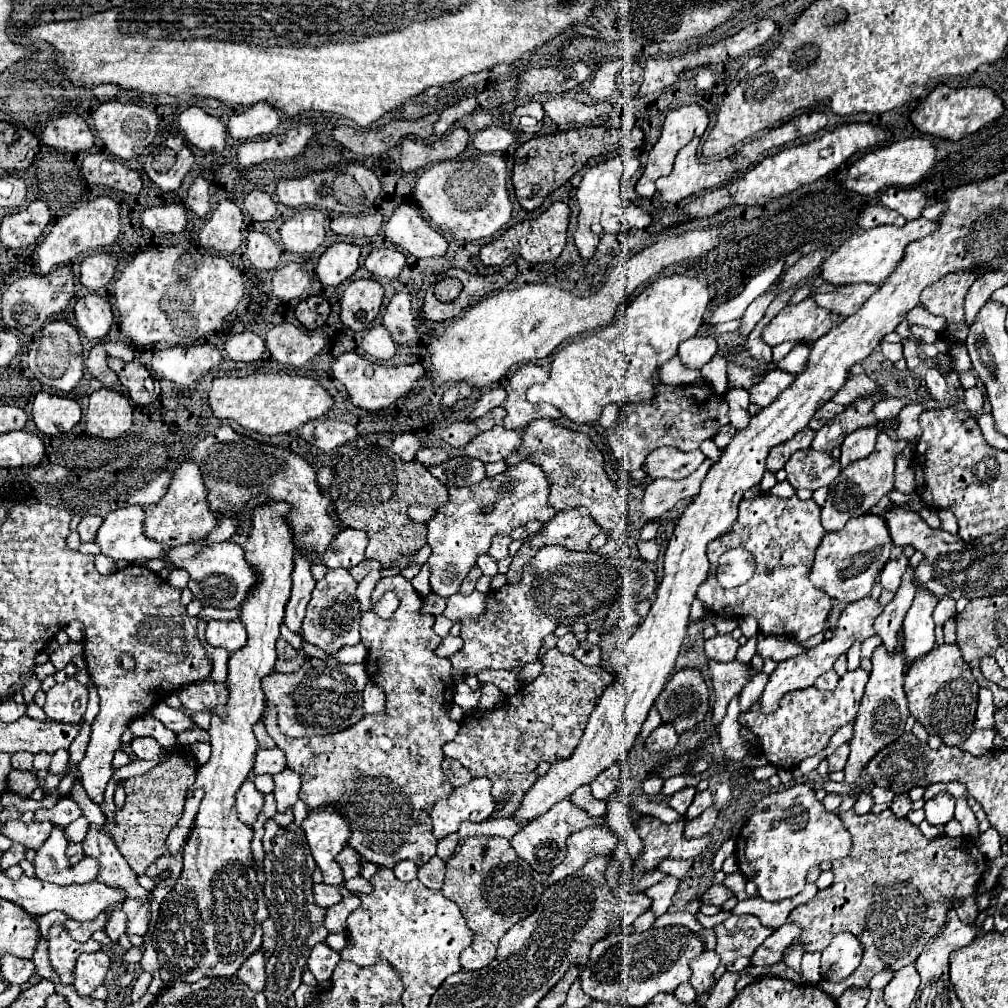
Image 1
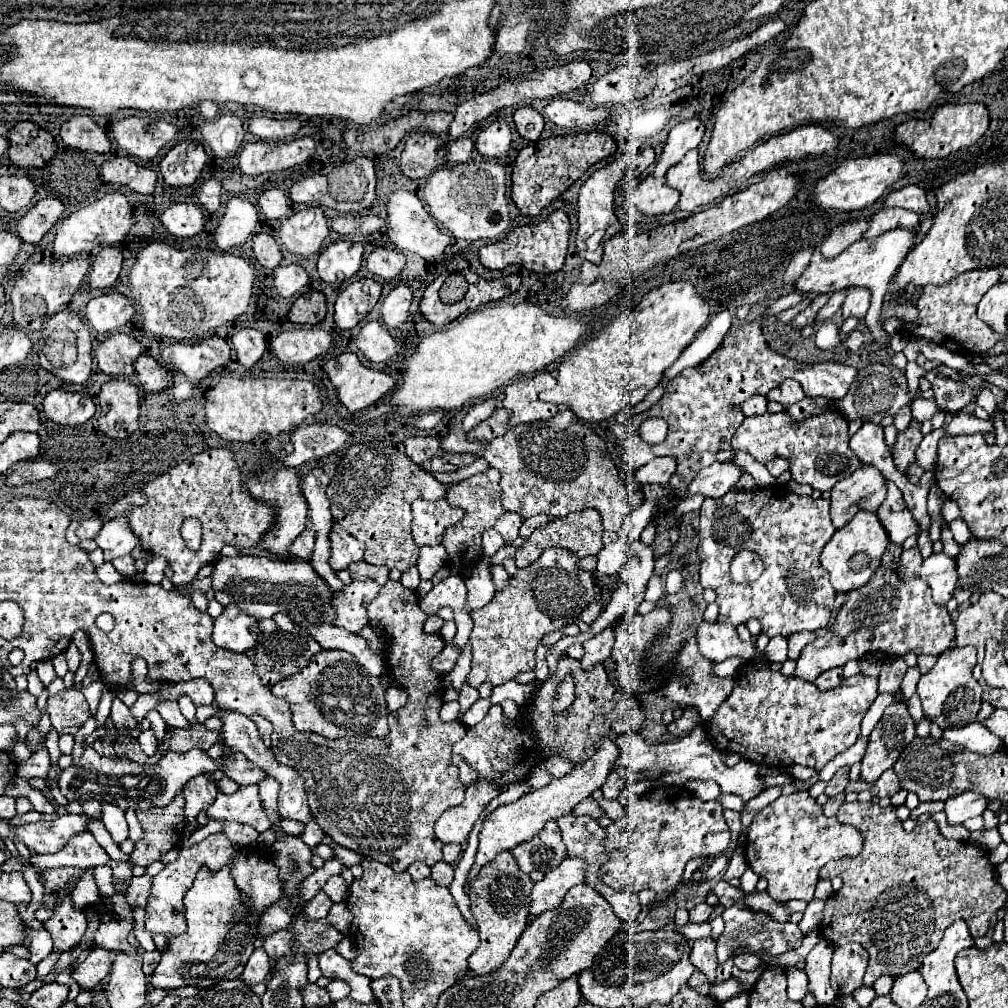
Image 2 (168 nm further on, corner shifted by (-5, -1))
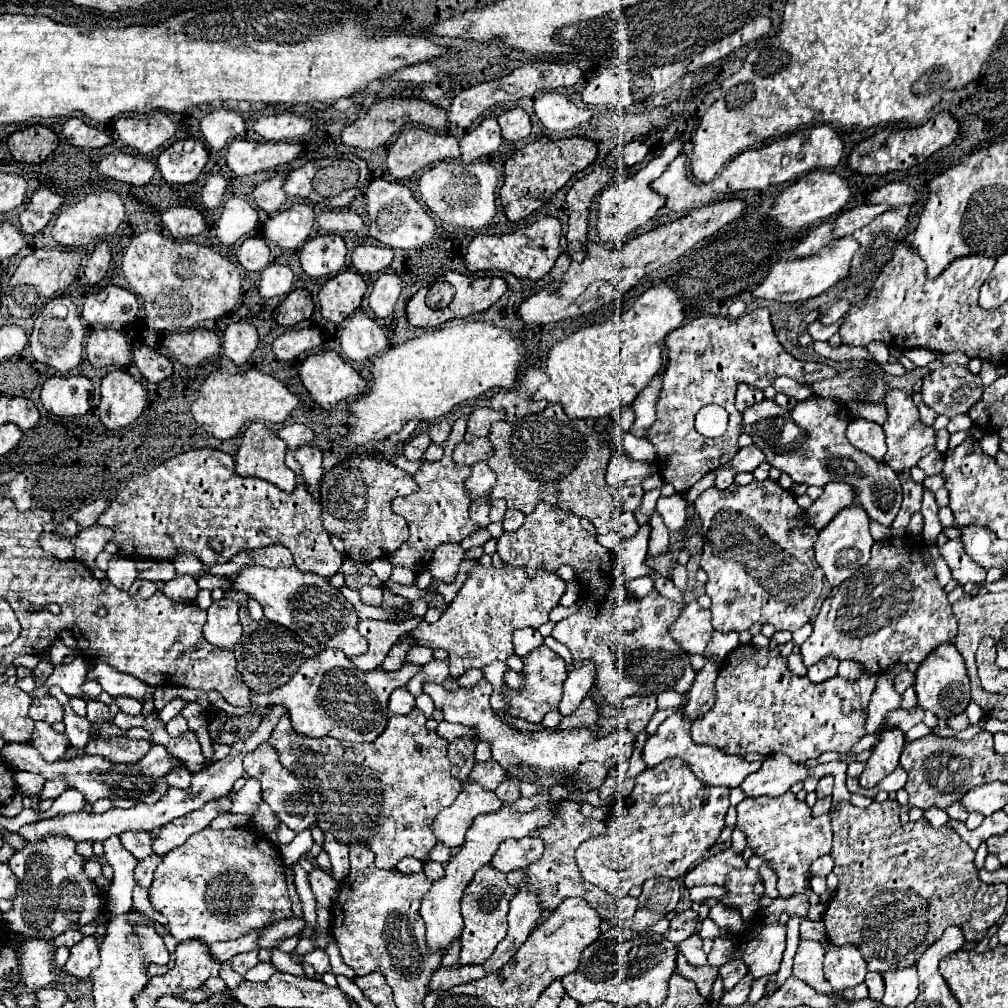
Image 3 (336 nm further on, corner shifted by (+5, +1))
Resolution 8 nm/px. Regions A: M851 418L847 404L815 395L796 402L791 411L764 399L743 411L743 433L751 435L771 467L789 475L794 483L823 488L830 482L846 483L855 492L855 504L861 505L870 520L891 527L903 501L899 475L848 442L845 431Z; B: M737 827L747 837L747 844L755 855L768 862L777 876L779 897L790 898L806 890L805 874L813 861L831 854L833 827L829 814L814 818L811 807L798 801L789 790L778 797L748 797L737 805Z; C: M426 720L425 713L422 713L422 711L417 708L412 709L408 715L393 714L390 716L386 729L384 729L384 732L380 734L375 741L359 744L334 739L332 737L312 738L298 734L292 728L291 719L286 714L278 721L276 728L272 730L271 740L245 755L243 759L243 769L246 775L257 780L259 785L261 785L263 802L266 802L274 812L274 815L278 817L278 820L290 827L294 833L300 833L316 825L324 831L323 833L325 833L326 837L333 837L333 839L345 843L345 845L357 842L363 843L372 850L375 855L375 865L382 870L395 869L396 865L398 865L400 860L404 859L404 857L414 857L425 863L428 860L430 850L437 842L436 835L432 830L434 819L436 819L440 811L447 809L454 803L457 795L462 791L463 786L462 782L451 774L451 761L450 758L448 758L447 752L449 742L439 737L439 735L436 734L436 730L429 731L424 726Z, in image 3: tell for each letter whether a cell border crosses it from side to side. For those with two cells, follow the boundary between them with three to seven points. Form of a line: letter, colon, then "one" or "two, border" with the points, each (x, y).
A: one
B: one
C: two, border (270, 741), (277, 751), (279, 760), (301, 784), (306, 801), (315, 812), (315, 824)

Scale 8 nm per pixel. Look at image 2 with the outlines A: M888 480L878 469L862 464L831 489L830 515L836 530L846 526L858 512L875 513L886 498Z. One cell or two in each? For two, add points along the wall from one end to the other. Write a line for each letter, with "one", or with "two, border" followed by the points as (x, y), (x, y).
A: one

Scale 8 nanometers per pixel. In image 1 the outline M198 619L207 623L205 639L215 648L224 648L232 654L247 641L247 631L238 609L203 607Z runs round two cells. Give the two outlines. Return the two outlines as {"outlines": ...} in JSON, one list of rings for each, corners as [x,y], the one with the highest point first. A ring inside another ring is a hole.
{"outlines":[[[[203,607],[198,619],[205,621],[205,623],[213,620],[231,621],[240,619],[240,611],[238,609],[215,609],[213,607]]],[[[241,619],[208,622],[205,639],[215,648],[224,648],[229,654],[237,652],[247,641],[247,631]]]]}

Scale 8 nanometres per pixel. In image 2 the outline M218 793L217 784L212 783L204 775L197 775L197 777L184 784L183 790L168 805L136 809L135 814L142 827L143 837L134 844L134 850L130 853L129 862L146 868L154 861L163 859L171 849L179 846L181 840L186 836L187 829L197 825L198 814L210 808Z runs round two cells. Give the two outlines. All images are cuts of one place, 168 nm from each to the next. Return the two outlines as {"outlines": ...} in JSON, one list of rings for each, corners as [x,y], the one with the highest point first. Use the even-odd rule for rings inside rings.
{"outlines":[[[[197,775],[184,784],[182,792],[185,799],[183,820],[187,830],[197,825],[198,814],[210,808],[219,791],[217,784],[208,777]]],[[[181,791],[168,805],[135,810],[143,837],[134,844],[130,853],[131,864],[146,868],[179,846],[187,833],[184,808],[185,799]]]]}

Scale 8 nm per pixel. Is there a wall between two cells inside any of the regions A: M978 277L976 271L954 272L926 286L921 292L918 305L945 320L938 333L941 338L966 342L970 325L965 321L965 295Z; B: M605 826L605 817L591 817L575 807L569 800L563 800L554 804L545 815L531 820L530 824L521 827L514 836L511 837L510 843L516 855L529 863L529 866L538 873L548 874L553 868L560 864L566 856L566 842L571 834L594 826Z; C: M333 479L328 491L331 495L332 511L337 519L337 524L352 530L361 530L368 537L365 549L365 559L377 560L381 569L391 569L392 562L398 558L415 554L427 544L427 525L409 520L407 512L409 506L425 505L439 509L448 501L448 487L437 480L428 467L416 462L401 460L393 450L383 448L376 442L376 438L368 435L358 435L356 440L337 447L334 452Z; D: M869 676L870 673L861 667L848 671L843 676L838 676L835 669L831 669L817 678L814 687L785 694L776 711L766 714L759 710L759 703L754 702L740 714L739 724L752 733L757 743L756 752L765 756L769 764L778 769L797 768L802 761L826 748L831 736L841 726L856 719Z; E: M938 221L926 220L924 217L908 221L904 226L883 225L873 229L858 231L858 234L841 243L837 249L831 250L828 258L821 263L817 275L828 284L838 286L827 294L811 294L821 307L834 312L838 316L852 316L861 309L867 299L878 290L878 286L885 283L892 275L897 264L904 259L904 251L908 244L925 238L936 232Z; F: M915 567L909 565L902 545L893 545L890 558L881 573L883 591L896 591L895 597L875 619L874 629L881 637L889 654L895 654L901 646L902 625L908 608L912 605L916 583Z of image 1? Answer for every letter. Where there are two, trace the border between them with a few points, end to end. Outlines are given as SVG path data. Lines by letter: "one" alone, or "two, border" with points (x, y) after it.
A: one
B: one
C: one
D: two, border (840, 676), (836, 685), (830, 690), (814, 687)
E: two, border (838, 286), (853, 282), (867, 282), (877, 286)
F: two, border (908, 564), (900, 577), (896, 590)

